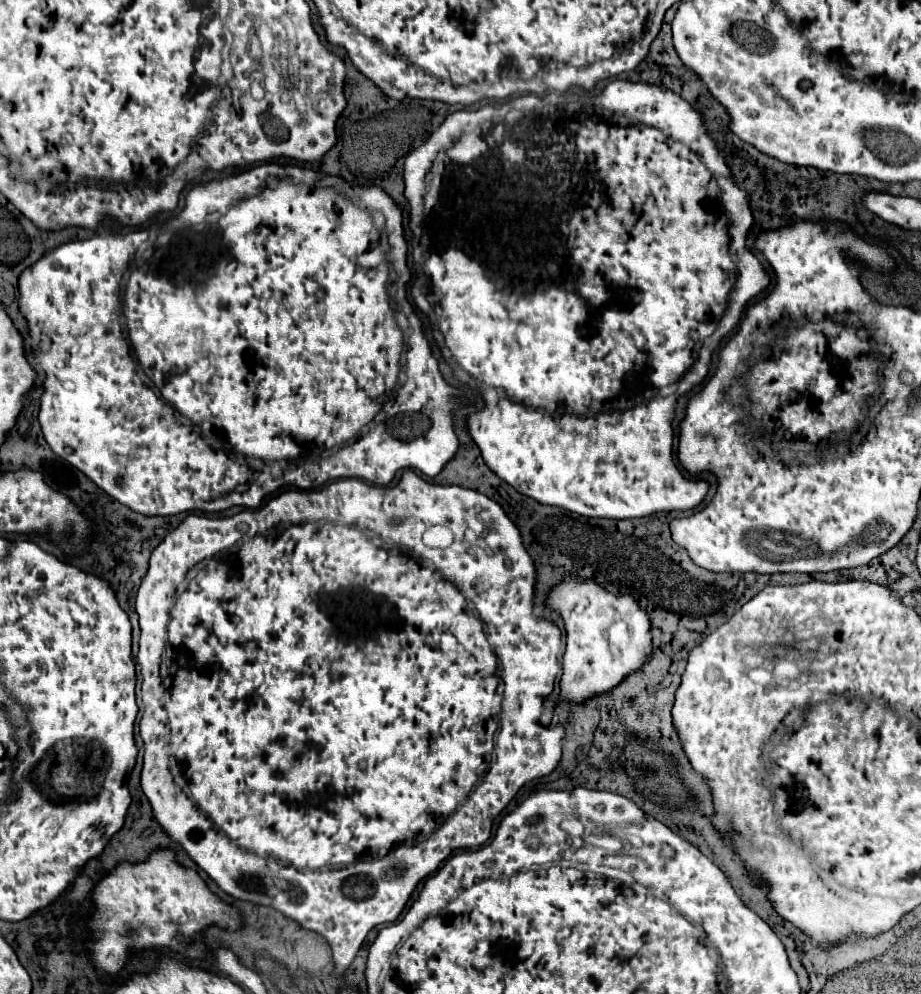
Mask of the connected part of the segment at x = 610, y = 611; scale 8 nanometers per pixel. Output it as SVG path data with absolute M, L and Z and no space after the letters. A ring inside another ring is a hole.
M564 579L558 587L552 589L548 605L564 617L566 623L566 653L564 653L564 675L560 681L560 697L576 703L584 703L592 695L600 695L604 691L610 691L616 687L616 681L622 681L628 673L634 673L640 669L640 665L650 655L650 621L636 603L628 597L616 597L612 593L606 593L596 583L584 583L578 579Z

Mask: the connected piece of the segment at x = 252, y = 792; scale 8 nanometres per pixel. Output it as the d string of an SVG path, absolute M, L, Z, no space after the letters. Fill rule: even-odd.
M404 471L402 479L394 485L394 487L378 487L378 485L368 485L364 481L358 481L358 479L340 479L340 481L332 481L330 485L326 485L324 489L308 489L308 491L302 491L302 489L288 489L284 493L278 493L274 495L266 505L258 507L258 509L244 509L232 517L208 517L208 515L188 515L172 533L168 533L164 537L164 541L152 551L152 557L150 557L150 567L148 567L148 573L138 589L138 597L136 597L136 613L140 615L140 627L142 627L142 635L140 635L139 642L139 653L138 661L142 665L142 691L144 691L144 715L142 715L142 721L140 721L140 737L144 739L144 767L142 767L142 781L140 781L140 787L144 791L144 795L148 797L152 809L154 809L154 817L156 821L160 823L160 827L164 829L164 833L174 841L178 843L186 855L200 867L208 873L208 877L224 891L228 893L230 897L234 899L244 899L244 901L250 901L250 903L256 903L256 905L264 905L264 907L270 907L274 911L280 911L284 917L300 923L304 929L310 929L310 931L316 931L320 933L332 947L334 951L334 975L336 977L344 977L350 963L354 961L360 945L364 943L368 931L380 923L390 923L390 921L396 921L396 917L402 913L410 893L414 891L414 887L424 879L428 877L430 873L434 873L442 861L446 861L448 857L452 857L456 851L460 849L476 849L480 845L484 845L490 837L490 829L492 829L492 823L494 819L508 807L508 803L514 799L514 795L530 781L534 779L540 779L540 777L546 777L550 775L560 759L562 759L562 745L564 745L564 739L566 739L566 729L564 725L556 725L556 727L548 727L544 723L540 723L540 715L544 711L544 701L548 699L548 695L554 691L554 683L556 683L556 677L562 673L562 667L560 667L559 655L561 653L561 630L552 622L550 619L544 617L538 617L534 613L534 593L536 593L536 565L534 565L534 559L532 555L526 551L524 543L522 543L522 535L518 531L518 527L512 523L512 519L506 515L506 511L496 503L492 501L490 497L478 493L478 491L472 491L472 489L466 489L466 487L460 487L460 485L434 485L434 483L428 483L426 479L422 479L420 475L416 475L414 471ZM386 515L398 515L402 517L402 523L398 525L398 521L388 523ZM430 525L446 525L456 537L454 537L454 543L460 543L462 549L452 549L452 547L446 547L446 549L434 549L434 547L426 547L422 543L422 535L426 529L430 529ZM468 553L474 555L472 557L472 565L462 565L460 567L460 555ZM200 563L200 569L198 573L188 581L188 585L184 587L182 593L178 593L178 585L184 581L184 577L188 575L190 567ZM470 603L474 603L474 607L478 609L480 613L480 619L484 623L484 631L482 631L482 623L478 619L478 615L474 611L470 611ZM170 649L170 661L166 663L166 671L164 675L160 675L160 671L164 669L164 657ZM498 661L500 661L500 677L502 677L502 713L500 713L500 695L498 695L498 673L494 675L494 669L498 669ZM258 763L258 765L264 765L262 771L260 771L260 781L258 781L258 791L256 791L256 785L248 785L248 773L252 769L252 765ZM238 847L246 853L252 853L252 855L238 855ZM354 877L354 893L348 893L346 891L346 881Z

